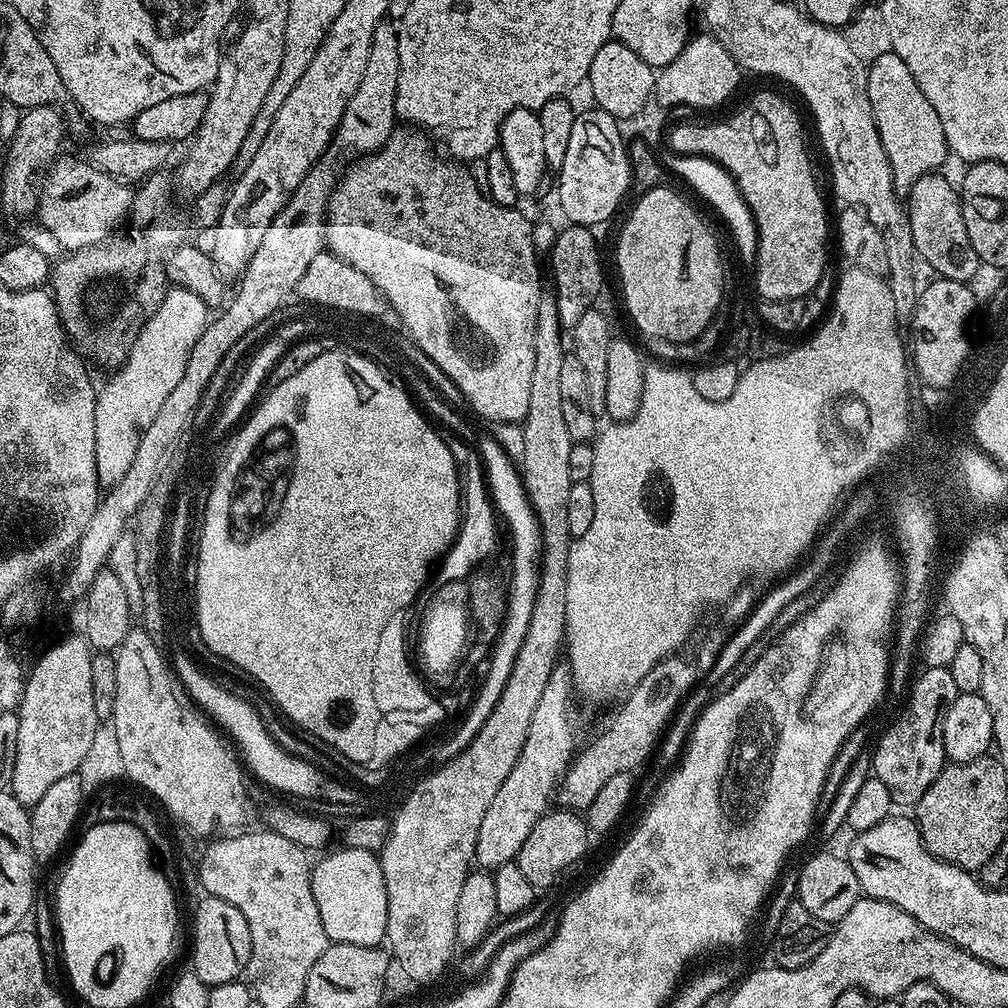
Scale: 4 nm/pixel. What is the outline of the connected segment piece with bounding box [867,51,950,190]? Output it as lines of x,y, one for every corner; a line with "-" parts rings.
891,51
874,58
867,67
870,104
878,136
893,172
893,186
897,190
910,189
914,182
918,182
918,178
943,169
944,159
949,159
942,122
934,106
930,106
926,94
922,94
918,82
914,82
910,66
906,66
906,62
902,62
896,52

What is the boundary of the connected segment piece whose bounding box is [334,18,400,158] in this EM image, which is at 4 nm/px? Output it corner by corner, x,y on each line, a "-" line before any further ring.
385,18
374,30
374,38
370,46
370,55
366,58
366,71
362,74
362,82
358,82
358,90
354,90
354,98
346,106
336,128
334,148
344,156
363,158
383,148
392,133
397,131
396,95
398,94
398,28
391,19

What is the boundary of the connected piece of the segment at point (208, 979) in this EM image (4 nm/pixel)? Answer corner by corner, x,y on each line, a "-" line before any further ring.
210,895
203,899
196,904
196,921
192,924
191,971
209,986
241,979
248,967
248,959
252,957
250,926
246,926
246,918
242,918
230,902
222,902
222,898

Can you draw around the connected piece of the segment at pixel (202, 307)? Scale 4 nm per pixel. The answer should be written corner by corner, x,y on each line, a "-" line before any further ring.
174,286
167,289
163,302
137,331
135,341
123,364
109,375
111,378
106,385
101,385
95,404
95,464
101,485
116,484
130,470
138,442
141,441
141,434
146,426
150,426
151,419
161,416
165,411
167,395
182,378
189,352
201,337
209,319
210,309
200,295
194,294
189,288

